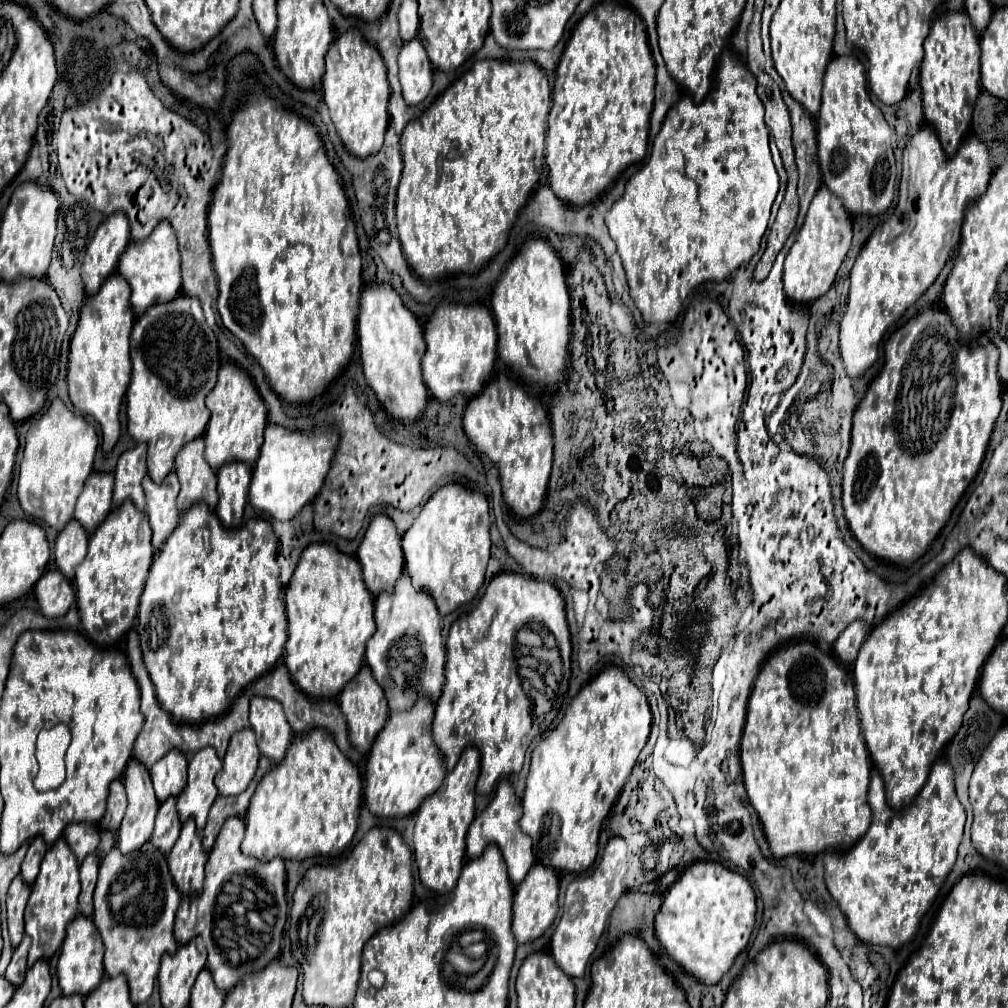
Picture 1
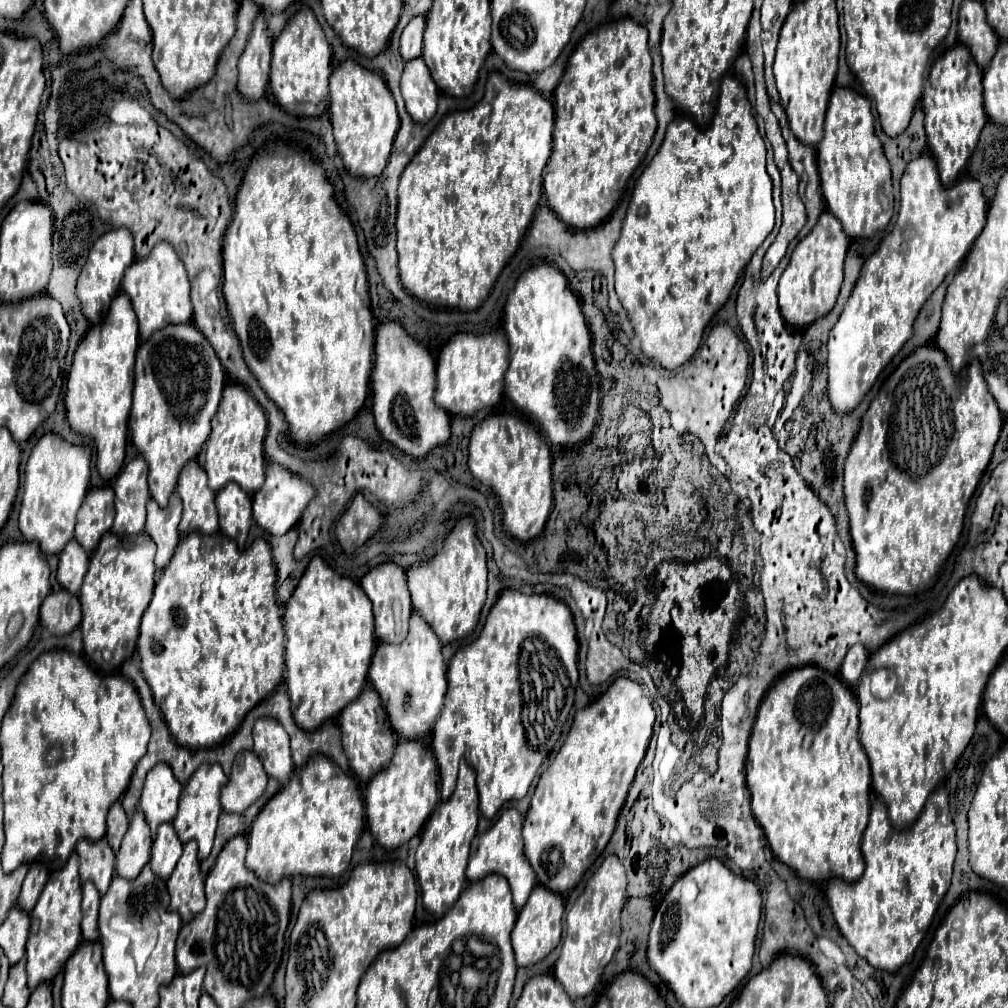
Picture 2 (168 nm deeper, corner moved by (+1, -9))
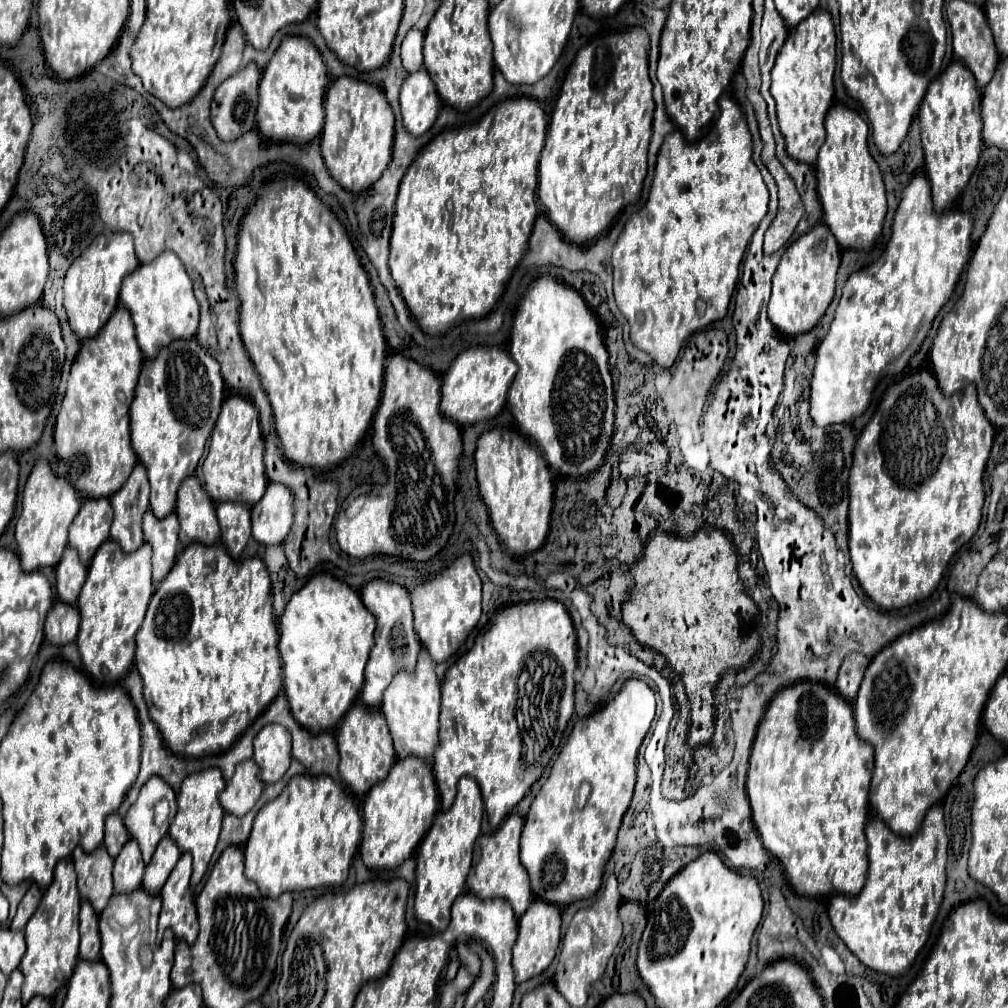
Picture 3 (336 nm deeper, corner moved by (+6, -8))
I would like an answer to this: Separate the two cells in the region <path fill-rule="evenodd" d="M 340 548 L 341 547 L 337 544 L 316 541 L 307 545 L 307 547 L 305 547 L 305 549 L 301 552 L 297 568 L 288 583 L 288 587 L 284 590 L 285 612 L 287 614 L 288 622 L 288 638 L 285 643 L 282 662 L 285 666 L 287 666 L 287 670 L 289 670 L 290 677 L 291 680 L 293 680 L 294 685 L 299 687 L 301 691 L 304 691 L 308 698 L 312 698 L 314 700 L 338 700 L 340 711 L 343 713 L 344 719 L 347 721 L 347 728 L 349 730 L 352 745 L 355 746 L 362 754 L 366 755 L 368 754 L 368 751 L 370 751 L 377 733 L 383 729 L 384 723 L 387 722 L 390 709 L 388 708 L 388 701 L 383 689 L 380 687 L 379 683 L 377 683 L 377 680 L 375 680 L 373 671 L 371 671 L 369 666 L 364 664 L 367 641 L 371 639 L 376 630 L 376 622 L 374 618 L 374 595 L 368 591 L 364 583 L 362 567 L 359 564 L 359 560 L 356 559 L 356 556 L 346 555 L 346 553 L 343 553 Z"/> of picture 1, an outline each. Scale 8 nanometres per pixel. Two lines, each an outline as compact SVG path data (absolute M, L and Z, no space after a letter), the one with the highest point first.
M319 541L307 545L284 590L288 638L282 662L294 685L314 700L337 699L364 664L367 641L376 630L374 595L364 583L359 560L340 548Z
M366 664L361 666L352 682L343 686L343 690L340 691L337 700L339 702L340 711L347 721L347 728L352 745L362 754L368 754L373 740L375 740L377 733L383 729L384 723L387 722L387 718L390 714L388 701L383 689L379 683L377 683L377 680L375 680L373 671L371 671L369 666Z

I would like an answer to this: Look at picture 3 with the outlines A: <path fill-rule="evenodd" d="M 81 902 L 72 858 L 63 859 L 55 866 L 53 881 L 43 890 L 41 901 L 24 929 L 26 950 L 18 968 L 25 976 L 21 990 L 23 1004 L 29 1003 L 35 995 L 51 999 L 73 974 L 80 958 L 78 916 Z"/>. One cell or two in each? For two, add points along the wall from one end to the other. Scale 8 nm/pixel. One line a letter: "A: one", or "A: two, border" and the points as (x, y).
A: one

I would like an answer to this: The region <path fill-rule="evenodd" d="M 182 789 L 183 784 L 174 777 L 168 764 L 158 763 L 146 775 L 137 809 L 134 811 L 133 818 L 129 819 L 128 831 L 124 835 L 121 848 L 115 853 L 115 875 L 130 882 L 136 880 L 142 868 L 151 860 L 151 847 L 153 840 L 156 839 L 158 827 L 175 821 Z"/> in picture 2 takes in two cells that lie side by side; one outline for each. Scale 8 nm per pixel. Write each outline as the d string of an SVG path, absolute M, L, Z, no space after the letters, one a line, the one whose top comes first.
M158 763L146 775L137 809L142 811L151 830L151 840L156 839L158 827L175 821L183 784L174 777L170 766Z
M136 809L129 819L121 848L115 853L115 875L133 882L151 860L151 830L142 811Z

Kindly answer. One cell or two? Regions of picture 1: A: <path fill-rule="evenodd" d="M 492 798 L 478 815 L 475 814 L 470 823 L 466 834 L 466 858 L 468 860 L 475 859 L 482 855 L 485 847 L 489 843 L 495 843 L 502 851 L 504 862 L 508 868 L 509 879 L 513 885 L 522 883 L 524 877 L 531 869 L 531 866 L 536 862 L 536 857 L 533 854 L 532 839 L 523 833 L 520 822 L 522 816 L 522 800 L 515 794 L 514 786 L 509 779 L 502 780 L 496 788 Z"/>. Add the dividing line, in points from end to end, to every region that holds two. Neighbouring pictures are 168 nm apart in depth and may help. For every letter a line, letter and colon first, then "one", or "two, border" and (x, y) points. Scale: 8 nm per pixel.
A: one

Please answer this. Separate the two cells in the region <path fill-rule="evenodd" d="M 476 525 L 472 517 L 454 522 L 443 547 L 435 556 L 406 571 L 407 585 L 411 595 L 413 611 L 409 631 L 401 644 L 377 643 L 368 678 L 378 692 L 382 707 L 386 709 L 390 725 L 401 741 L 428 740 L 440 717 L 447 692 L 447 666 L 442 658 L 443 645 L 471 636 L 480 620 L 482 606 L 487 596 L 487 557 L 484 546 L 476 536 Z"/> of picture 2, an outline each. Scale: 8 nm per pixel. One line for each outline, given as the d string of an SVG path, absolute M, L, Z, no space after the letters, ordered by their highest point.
M472 517L461 518L454 522L451 531L447 534L443 547L435 556L421 562L406 571L407 585L411 595L413 611L418 613L426 624L434 630L443 645L456 640L465 640L471 636L480 620L482 606L487 596L487 557L484 546L476 536L476 525Z
M412 611L404 642L376 645L368 678L401 741L428 740L440 717L447 692L447 666L442 658L442 647L434 630L415 611Z

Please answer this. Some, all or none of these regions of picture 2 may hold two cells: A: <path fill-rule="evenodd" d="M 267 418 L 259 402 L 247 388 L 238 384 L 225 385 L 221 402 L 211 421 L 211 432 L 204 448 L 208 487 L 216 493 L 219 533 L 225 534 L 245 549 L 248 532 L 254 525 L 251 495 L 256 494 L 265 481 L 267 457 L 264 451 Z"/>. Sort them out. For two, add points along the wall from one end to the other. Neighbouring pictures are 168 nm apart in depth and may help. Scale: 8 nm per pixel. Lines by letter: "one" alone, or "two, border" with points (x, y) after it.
A: two, border (216, 493), (229, 482), (234, 482), (250, 495)

